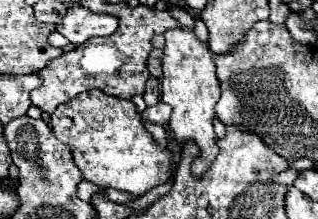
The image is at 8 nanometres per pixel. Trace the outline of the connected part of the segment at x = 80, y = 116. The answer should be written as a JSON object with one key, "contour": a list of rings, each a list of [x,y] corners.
{"contour":[[[98,89],[84,91],[52,113],[50,127],[62,143],[72,147],[82,177],[96,183],[100,189],[114,187],[134,197],[142,197],[152,187],[164,185],[172,175],[172,151],[154,141],[144,129],[140,113],[130,99],[118,99]]]}

